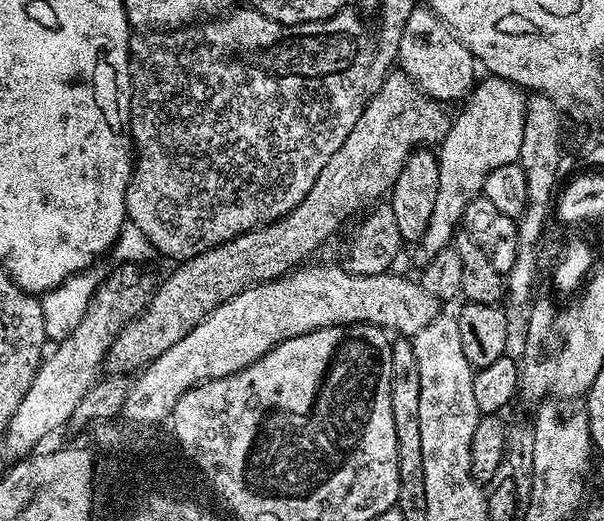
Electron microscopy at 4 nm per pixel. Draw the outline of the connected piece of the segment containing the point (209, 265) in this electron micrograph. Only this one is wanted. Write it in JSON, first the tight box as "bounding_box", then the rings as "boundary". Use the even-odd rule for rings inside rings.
{"bounding_box":[105,68,453,376],"boundary":[[[395,68],[386,74],[383,78],[383,83],[381,88],[377,88],[377,92],[370,100],[367,102],[367,107],[361,112],[361,116],[357,120],[357,124],[353,124],[353,132],[349,132],[349,136],[345,136],[345,144],[341,144],[341,148],[337,148],[337,152],[333,152],[333,156],[329,156],[329,164],[325,164],[325,168],[321,168],[321,176],[317,176],[317,180],[313,180],[313,188],[309,188],[309,192],[305,196],[305,200],[297,206],[297,208],[290,210],[284,218],[278,218],[276,222],[271,222],[267,226],[259,226],[256,230],[250,230],[245,232],[241,236],[237,236],[233,240],[229,240],[225,244],[220,246],[214,246],[209,248],[205,252],[201,252],[195,258],[189,258],[178,263],[179,266],[167,279],[160,281],[158,283],[157,289],[151,296],[151,301],[147,303],[147,307],[142,310],[134,320],[132,320],[126,328],[120,330],[119,334],[113,340],[113,344],[109,348],[107,353],[107,361],[105,363],[105,370],[108,375],[111,376],[131,376],[136,372],[143,369],[144,366],[149,365],[153,360],[157,360],[161,356],[161,352],[169,352],[169,348],[173,348],[173,344],[177,344],[177,340],[184,338],[189,332],[193,332],[193,328],[197,328],[197,324],[201,324],[201,320],[205,320],[209,315],[211,315],[217,307],[221,304],[225,304],[233,296],[237,296],[241,292],[245,292],[250,286],[258,286],[265,282],[271,282],[274,278],[281,278],[285,274],[291,273],[292,270],[296,269],[304,260],[307,258],[339,225],[342,224],[343,218],[350,216],[354,210],[359,210],[362,206],[370,204],[375,204],[380,201],[379,198],[388,193],[392,184],[397,180],[397,176],[401,172],[401,168],[405,164],[405,160],[410,154],[420,148],[431,148],[436,144],[443,141],[443,137],[449,132],[453,118],[449,113],[447,115],[448,107],[442,102],[436,102],[435,99],[429,97],[427,93],[419,88],[418,82],[411,79],[408,74],[404,74],[402,69]]]}

